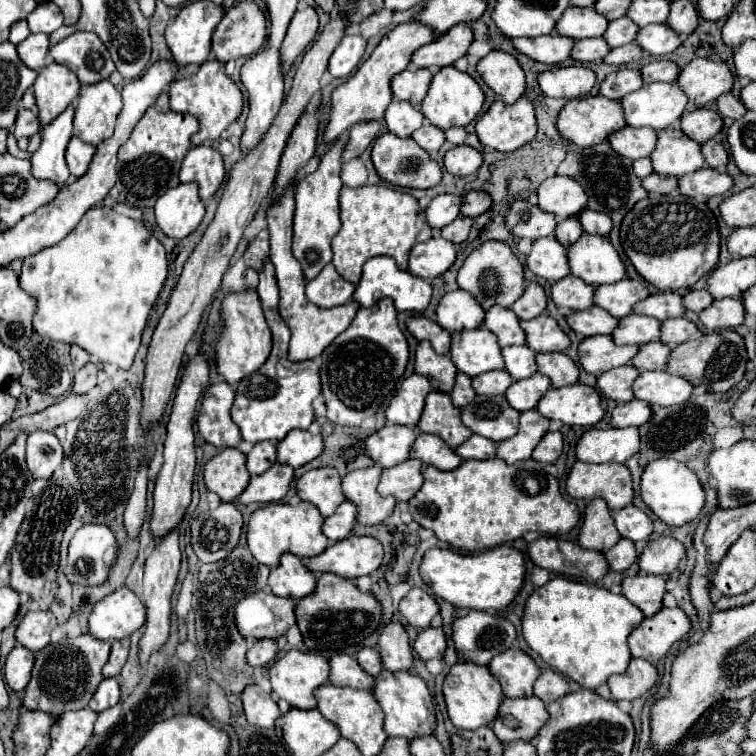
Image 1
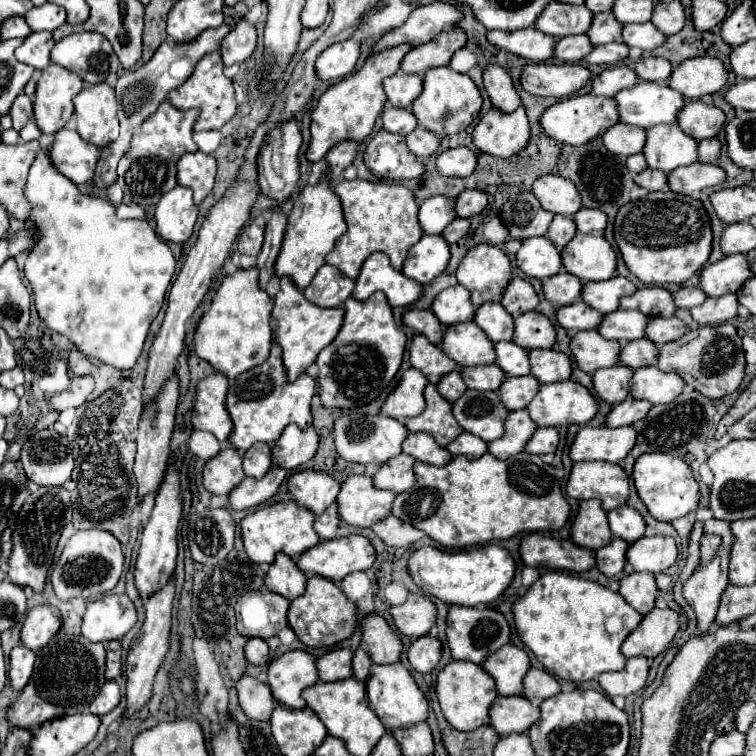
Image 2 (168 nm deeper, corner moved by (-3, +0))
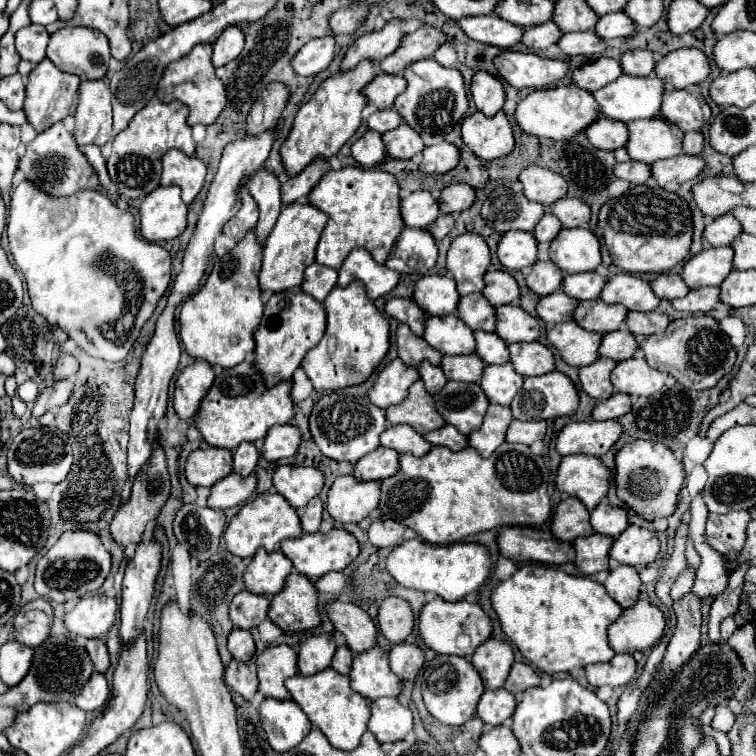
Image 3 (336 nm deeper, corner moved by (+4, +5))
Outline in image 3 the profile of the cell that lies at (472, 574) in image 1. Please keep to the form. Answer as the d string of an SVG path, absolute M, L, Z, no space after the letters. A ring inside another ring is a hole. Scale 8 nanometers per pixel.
M414 538L402 542L390 552L390 556L386 558L386 568L392 574L392 578L404 588L434 592L448 602L456 602L462 600L468 592L478 590L480 584L488 578L490 554L482 544L458 542L448 546L432 546Z

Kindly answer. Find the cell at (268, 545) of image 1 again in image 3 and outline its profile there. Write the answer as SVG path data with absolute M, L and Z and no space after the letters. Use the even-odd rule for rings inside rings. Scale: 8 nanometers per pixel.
M266 492L266 494L258 494L252 502L246 502L240 508L240 512L230 520L224 532L224 540L228 552L232 552L234 556L252 558L258 548L264 548L266 552L274 552L280 548L282 540L298 538L300 534L302 534L302 526L296 510L284 500L284 496Z

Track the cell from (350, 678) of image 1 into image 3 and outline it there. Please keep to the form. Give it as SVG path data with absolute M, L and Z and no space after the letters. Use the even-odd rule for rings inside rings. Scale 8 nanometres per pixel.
M314 634L300 642L298 650L298 672L308 676L330 666L336 652L336 642L332 634Z

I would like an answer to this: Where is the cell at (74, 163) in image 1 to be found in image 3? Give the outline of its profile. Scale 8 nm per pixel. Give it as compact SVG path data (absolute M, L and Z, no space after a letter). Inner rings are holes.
M62 122L40 132L30 144L26 144L26 152L20 158L18 170L26 176L26 180L38 184L38 188L50 196L72 196L74 192L94 190L100 186L98 174L94 172L86 156L76 148L72 134L64 128Z

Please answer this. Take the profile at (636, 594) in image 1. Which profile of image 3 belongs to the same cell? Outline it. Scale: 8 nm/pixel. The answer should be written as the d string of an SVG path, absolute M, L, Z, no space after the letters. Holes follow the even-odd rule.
M618 566L614 570L610 570L604 588L610 594L610 598L614 598L622 608L630 608L636 604L638 600L638 592L640 592L640 576L638 570L632 566Z

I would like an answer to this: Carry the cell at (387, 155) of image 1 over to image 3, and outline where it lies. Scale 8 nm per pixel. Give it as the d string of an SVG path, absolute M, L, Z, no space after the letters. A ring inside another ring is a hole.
M368 130L362 138L358 138L352 144L352 156L364 168L374 168L384 160L388 160L388 152L382 144L382 136L374 130Z

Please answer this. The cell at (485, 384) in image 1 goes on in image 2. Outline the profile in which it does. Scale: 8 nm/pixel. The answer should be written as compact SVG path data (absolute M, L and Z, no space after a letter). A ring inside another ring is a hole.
M485 365L485 367L471 367L471 369L461 369L463 381L469 389L477 389L477 391L497 391L503 381L505 381L505 373L503 369L499 369L499 365Z

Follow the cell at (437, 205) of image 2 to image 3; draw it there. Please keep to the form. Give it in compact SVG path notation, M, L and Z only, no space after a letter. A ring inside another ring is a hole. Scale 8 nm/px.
M426 190L412 192L410 196L402 198L400 214L402 214L402 220L404 220L406 226L410 226L410 228L426 228L440 216L438 200Z

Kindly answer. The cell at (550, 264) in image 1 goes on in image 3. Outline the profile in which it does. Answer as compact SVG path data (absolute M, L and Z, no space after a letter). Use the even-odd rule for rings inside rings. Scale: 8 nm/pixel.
M506 232L498 242L498 260L506 270L526 270L536 262L538 242L530 232Z

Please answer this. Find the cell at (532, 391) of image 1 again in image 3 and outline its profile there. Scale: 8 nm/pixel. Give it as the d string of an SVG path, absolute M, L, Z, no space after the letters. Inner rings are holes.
M512 364L502 366L486 366L480 378L480 386L488 396L490 404L508 406L516 396L518 388L522 386L522 376L514 372Z

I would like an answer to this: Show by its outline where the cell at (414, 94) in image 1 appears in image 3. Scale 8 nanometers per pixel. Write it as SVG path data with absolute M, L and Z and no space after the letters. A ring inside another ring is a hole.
M378 74L370 84L362 88L362 94L372 102L376 108L392 108L396 96L404 92L406 80L402 76Z

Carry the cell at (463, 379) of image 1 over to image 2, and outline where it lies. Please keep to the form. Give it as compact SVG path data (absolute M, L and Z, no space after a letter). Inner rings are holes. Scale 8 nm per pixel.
M455 369L451 373L447 373L445 377L441 377L439 385L437 385L437 391L451 403L455 403L465 391L467 391L467 385L461 377L461 369Z

